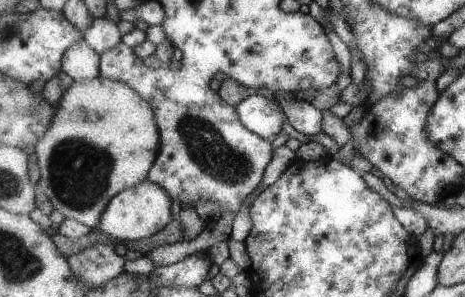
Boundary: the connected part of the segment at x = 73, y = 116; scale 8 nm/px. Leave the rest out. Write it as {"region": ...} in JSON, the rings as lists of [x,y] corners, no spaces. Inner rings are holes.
{"region":[[[98,76],[75,80],[63,95],[47,133],[35,143],[40,168],[38,189],[53,203],[64,219],[79,221],[96,229],[110,203],[125,189],[146,181],[160,153],[161,134],[151,105],[125,81]]]}

